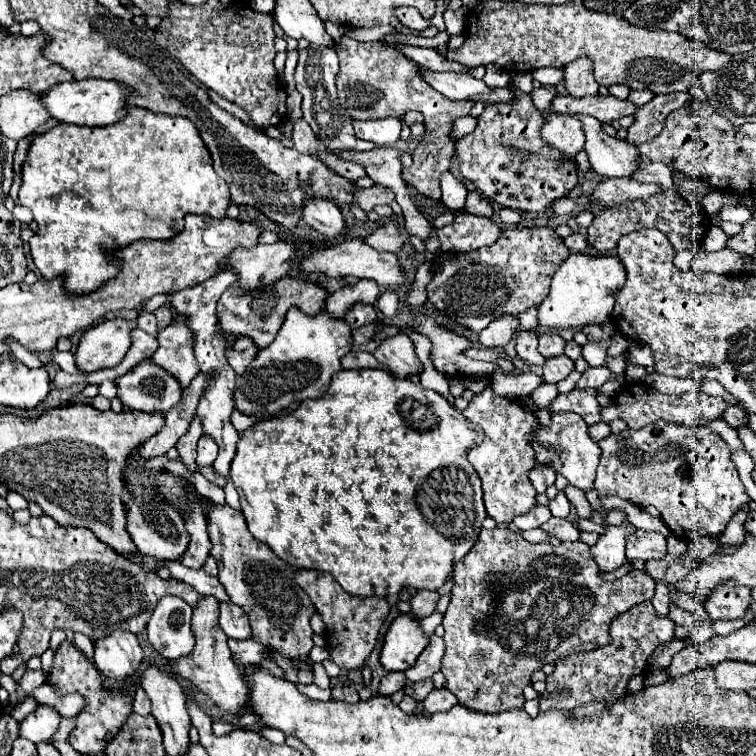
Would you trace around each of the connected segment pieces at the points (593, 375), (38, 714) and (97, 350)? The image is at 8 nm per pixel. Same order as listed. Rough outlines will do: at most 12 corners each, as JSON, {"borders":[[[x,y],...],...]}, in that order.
{"borders":[[[588,366],[576,388],[600,388],[612,372]],[[40,706],[20,722],[20,736],[52,740],[60,714]],[[114,318],[86,330],[74,354],[92,374],[120,364],[136,322]]]}

